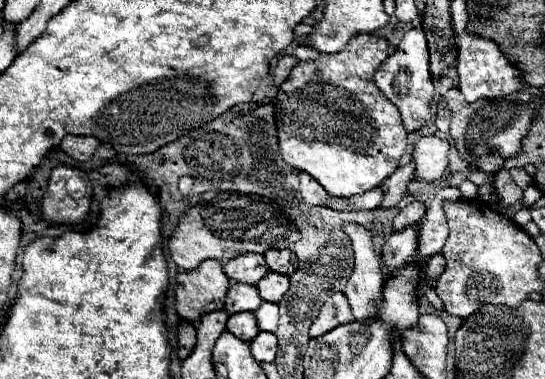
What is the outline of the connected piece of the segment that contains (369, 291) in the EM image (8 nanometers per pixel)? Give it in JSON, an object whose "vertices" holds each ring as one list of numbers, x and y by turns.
{"vertices":[[346,224,344,230,356,252,356,266,348,278,344,294,350,302,354,320,368,320,378,314,382,302,384,274,380,268,380,258,374,252,370,232,358,224]]}

